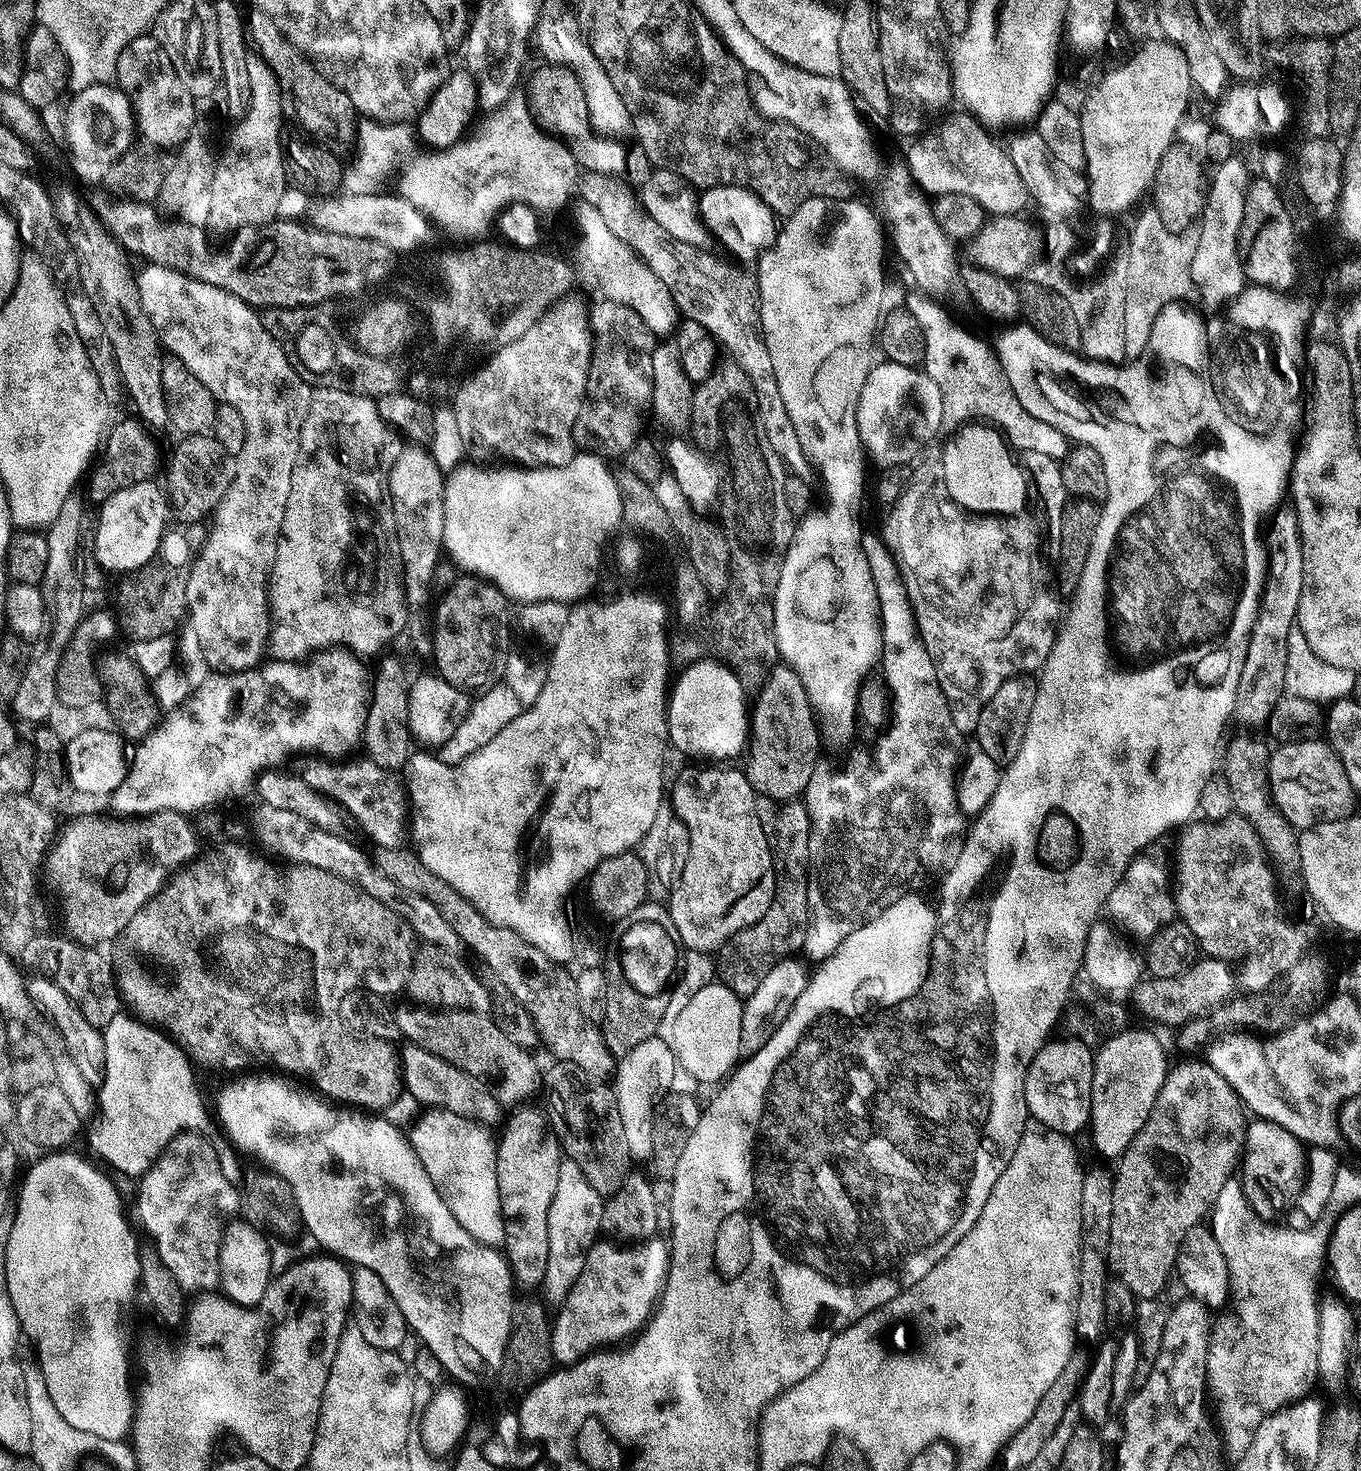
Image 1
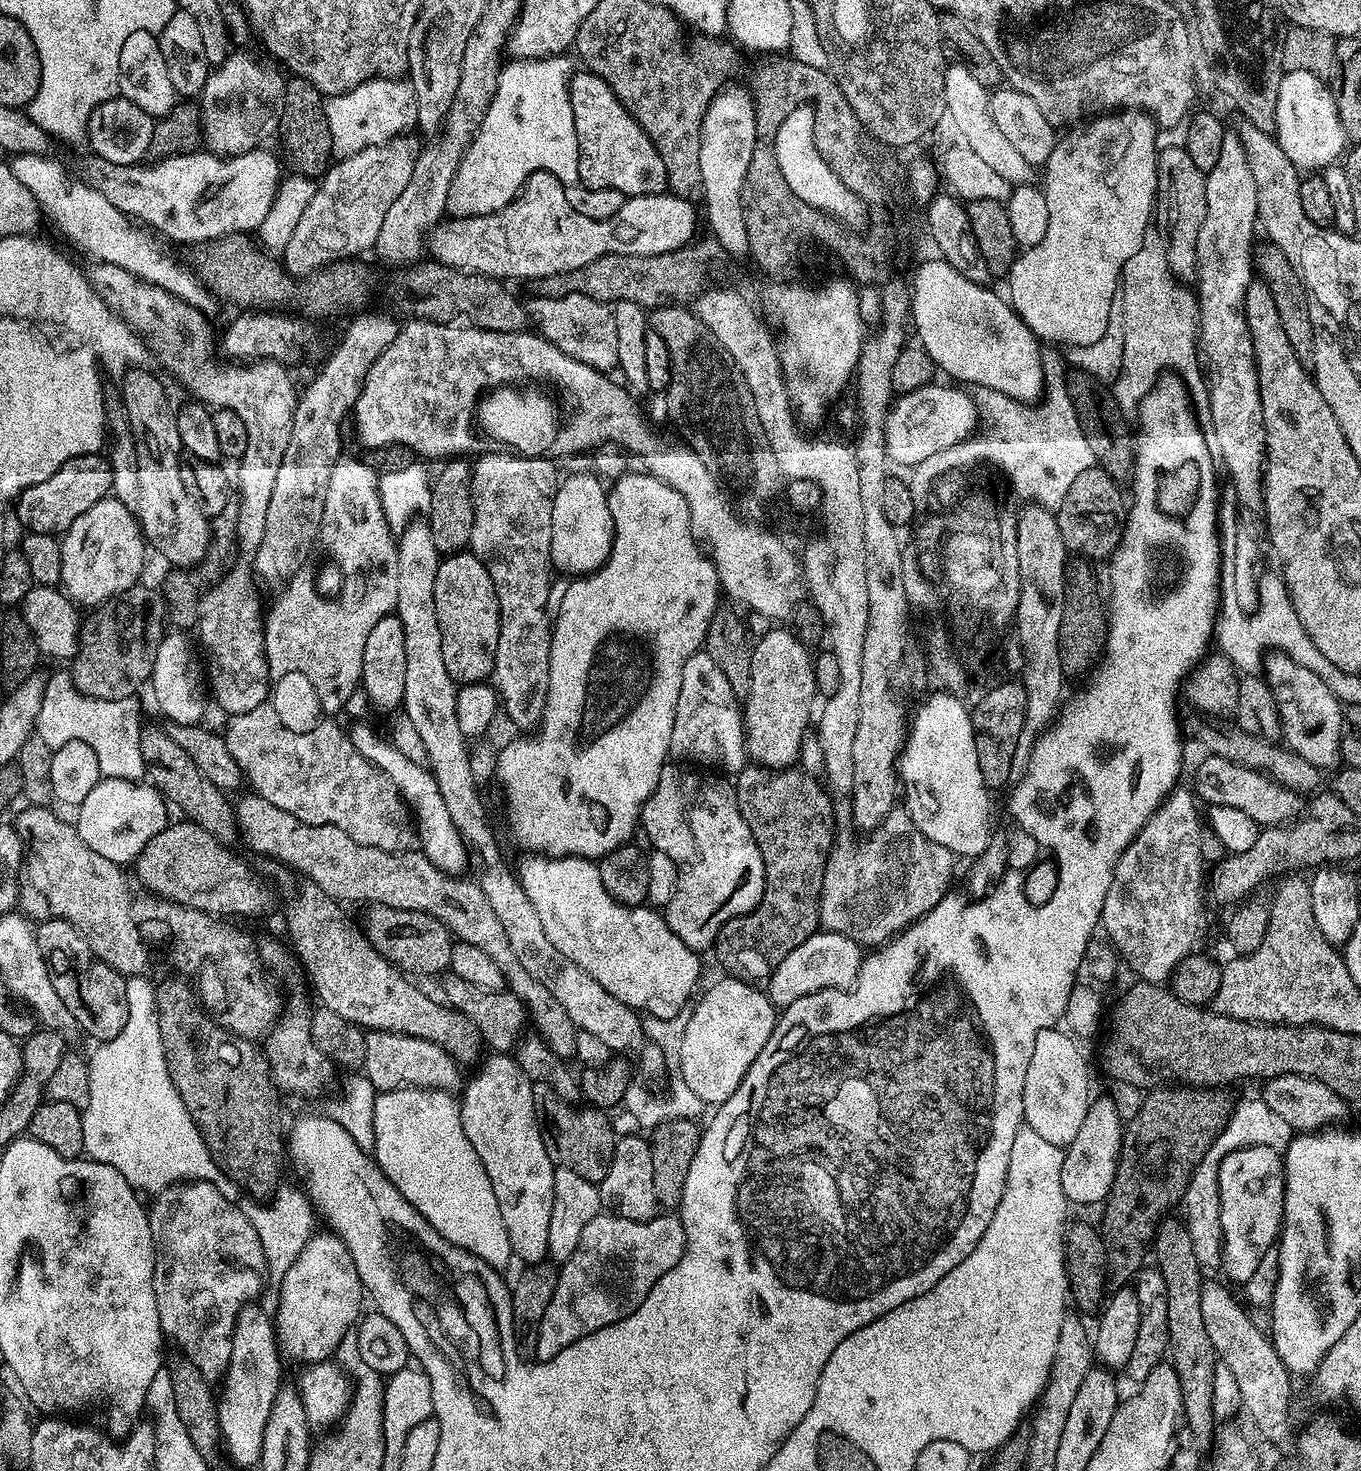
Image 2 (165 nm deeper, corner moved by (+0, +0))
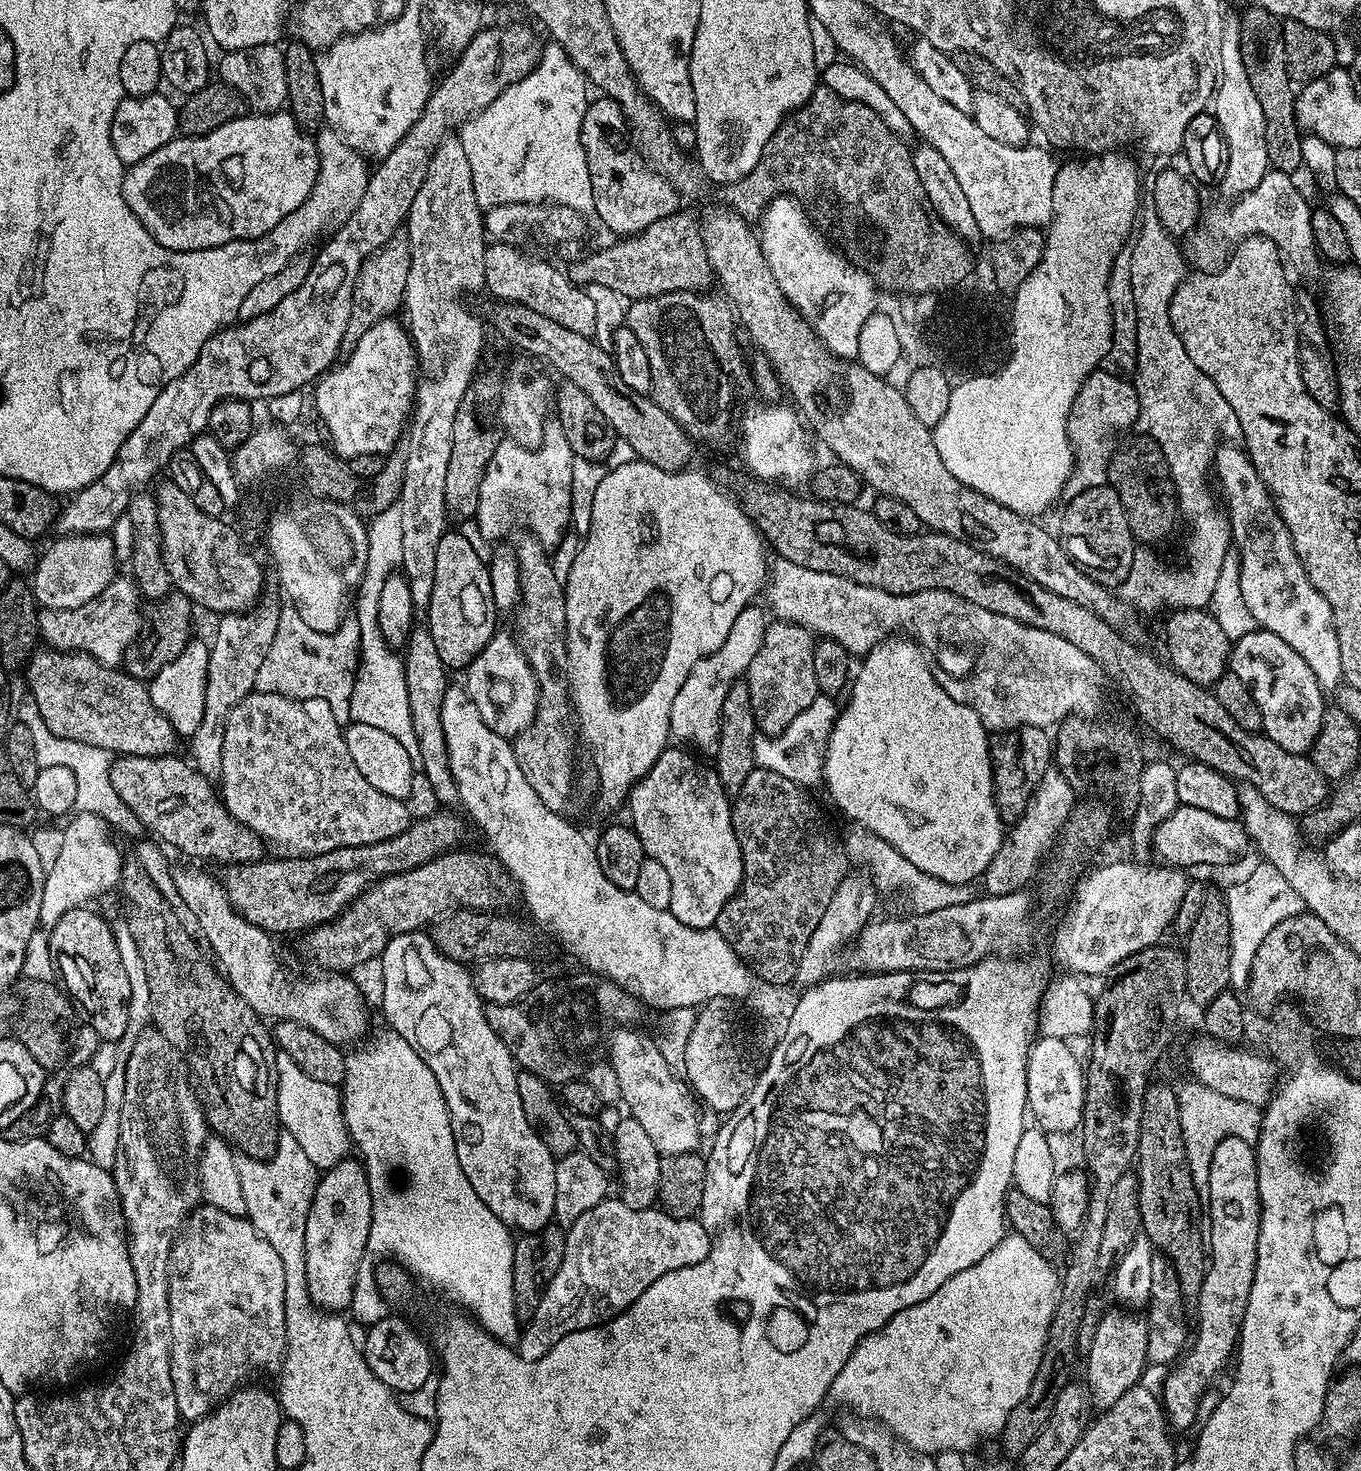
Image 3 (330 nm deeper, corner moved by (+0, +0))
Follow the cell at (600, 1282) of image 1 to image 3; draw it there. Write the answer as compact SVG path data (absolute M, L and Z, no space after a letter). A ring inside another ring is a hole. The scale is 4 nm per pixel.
M606 1198L601 1204L594 1206L594 1210L586 1210L586 1214L582 1214L582 1218L578 1218L578 1222L567 1225L566 1250L562 1254L562 1266L558 1266L554 1278L546 1286L546 1290L542 1294L542 1302L538 1302L538 1310L534 1310L534 1314L523 1325L518 1341L520 1357L524 1360L541 1360L557 1342L562 1338L566 1338L566 1334L574 1334L575 1332L593 1328L599 1324L606 1324L608 1320L612 1320L618 1314L625 1312L644 1293L646 1286L654 1286L654 1282L658 1282L658 1278L662 1278L662 1274L670 1274L674 1270L682 1270L686 1266L694 1266L698 1262L702 1262L710 1254L711 1245L712 1240L706 1234L706 1230L699 1219L689 1218L679 1220L656 1206L643 1208L642 1210L634 1210L630 1206L623 1204L619 1198Z

